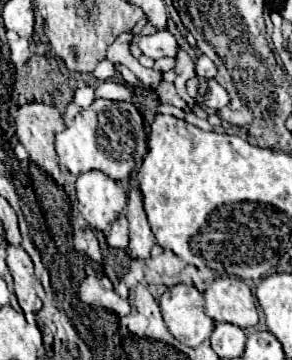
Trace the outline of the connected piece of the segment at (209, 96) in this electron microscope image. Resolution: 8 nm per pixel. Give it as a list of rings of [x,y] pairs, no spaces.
[[[193,77],[187,81],[187,93],[195,99],[195,103],[209,113],[225,107],[229,103],[227,91],[215,79],[201,79]]]

